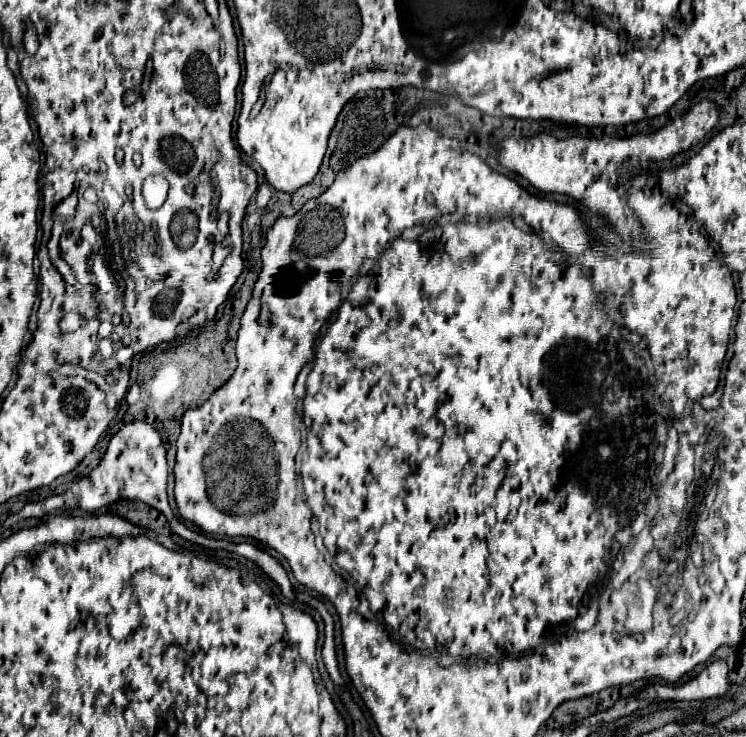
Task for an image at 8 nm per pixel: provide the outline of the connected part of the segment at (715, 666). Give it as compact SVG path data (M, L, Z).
M725 660L711 662L701 674L697 674L693 680L677 688L679 700L707 700L707 698L719 698L729 688L727 682L727 664Z

